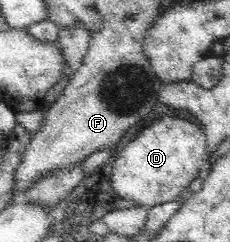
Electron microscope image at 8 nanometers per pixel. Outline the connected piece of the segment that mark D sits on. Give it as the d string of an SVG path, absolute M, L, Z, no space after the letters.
M164 114L112 157L111 191L121 199L153 208L175 200L183 189L198 177L206 155L205 132L187 119Z

